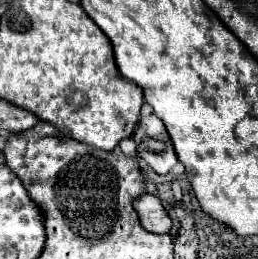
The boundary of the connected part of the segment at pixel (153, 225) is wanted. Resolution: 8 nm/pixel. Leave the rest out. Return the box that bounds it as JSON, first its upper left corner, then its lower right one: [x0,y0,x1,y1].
[134,192,172,234]

